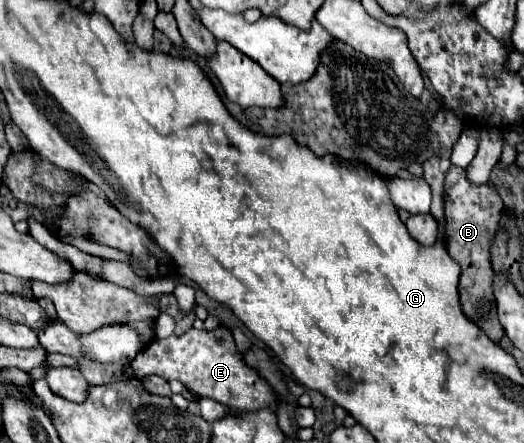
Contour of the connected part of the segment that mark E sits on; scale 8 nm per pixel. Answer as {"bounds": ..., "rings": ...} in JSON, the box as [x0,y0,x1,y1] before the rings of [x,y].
{"bounds":[131,327,275,411],"rings":[[[191,327],[183,335],[171,335],[169,339],[153,339],[131,361],[131,367],[137,379],[143,379],[147,375],[159,375],[167,381],[179,379],[197,397],[209,397],[229,407],[245,411],[255,411],[259,407],[275,409],[275,393],[253,369],[243,363],[235,347],[233,335],[227,327],[217,327],[217,331]]]}

